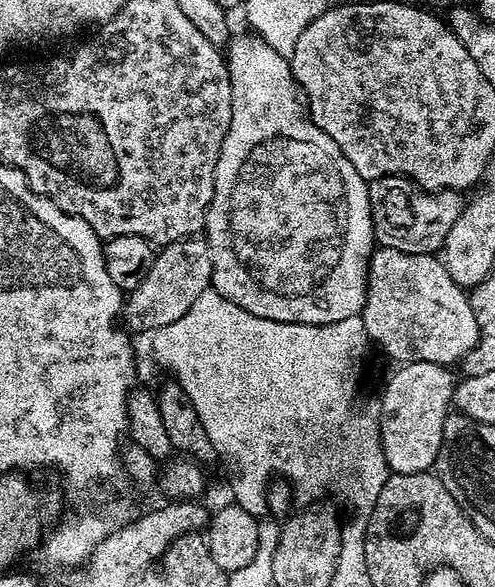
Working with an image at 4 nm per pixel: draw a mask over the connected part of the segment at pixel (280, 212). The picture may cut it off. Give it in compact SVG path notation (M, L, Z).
M232 35L225 48L233 94L231 122L217 160L215 193L205 225L205 239L213 258L211 282L214 291L249 310L249 314L299 324L299 230L311 230L311 214L321 214L321 208L349 208L347 244L351 246L347 248L361 252L361 256L349 256L351 276L343 276L343 300L339 304L343 304L343 312L347 310L347 304L357 304L353 316L358 316L367 297L369 257L376 247L371 203L367 197L368 181L357 174L341 146L337 146L337 142L311 120L291 73L290 59L273 50L259 35L248 35Z

